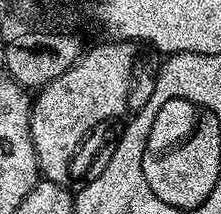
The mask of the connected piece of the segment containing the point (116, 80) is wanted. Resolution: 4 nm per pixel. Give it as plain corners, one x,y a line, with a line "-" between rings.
136,40
104,41
93,49
82,51
81,56
55,82
36,93
29,114
31,142
35,146
38,173
56,184
68,185
73,172
73,159
81,139
104,120
113,120
125,112
129,104
129,91
133,88
133,75
141,60
142,45

